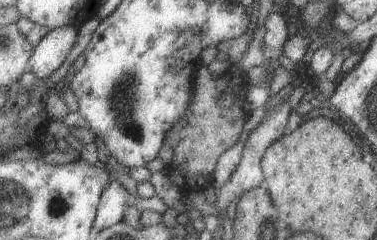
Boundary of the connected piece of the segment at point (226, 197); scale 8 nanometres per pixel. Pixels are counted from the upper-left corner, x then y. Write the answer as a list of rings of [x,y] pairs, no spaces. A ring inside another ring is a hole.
[[[288,100],[280,102],[278,105],[266,111],[262,121],[250,132],[238,166],[232,173],[232,177],[218,191],[218,198],[215,204],[218,211],[220,211],[220,216],[228,215],[228,207],[233,201],[240,199],[240,197],[251,189],[256,189],[258,186],[266,184],[266,176],[263,169],[265,153],[275,141],[278,141],[288,132],[287,123],[288,117],[290,117],[290,111],[292,111],[292,107],[290,107]]]

